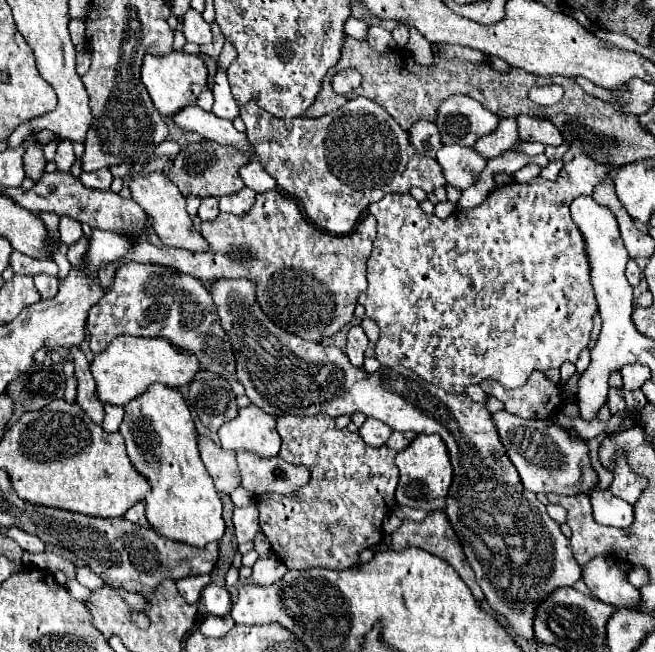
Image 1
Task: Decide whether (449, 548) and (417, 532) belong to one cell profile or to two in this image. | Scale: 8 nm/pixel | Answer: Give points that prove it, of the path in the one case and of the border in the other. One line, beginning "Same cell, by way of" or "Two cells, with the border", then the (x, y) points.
Same cell, by way of (435, 540)

